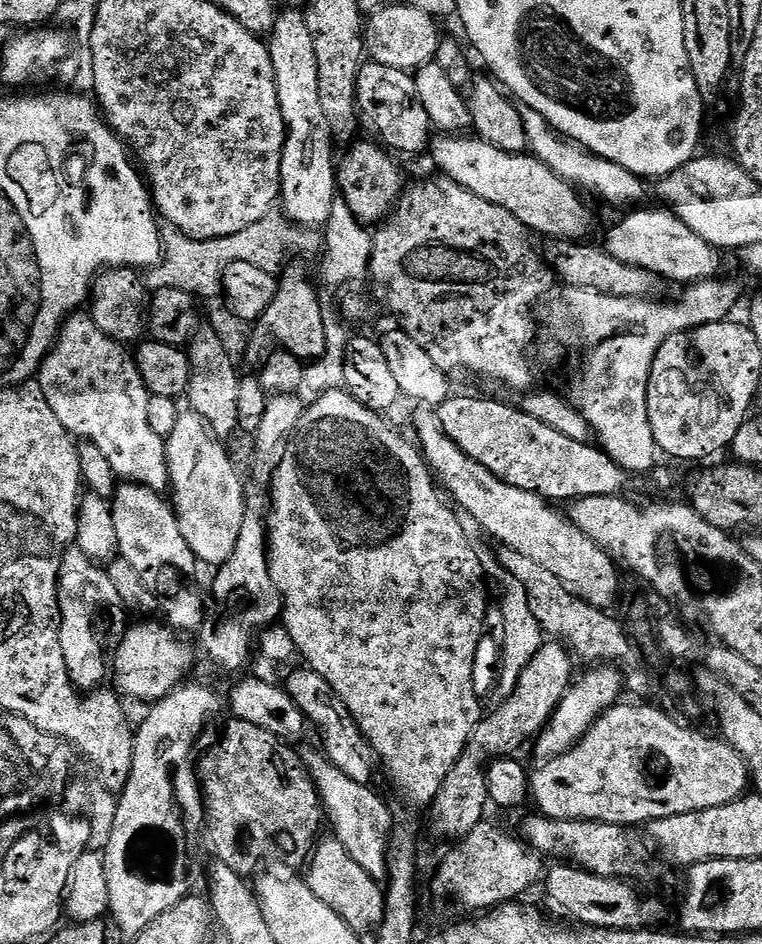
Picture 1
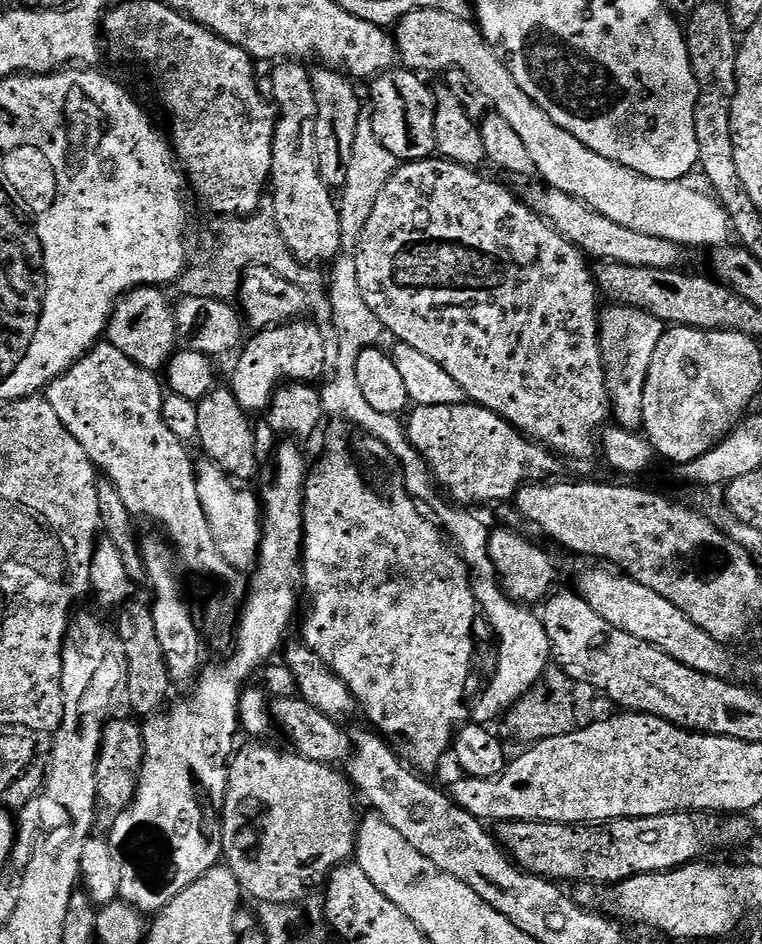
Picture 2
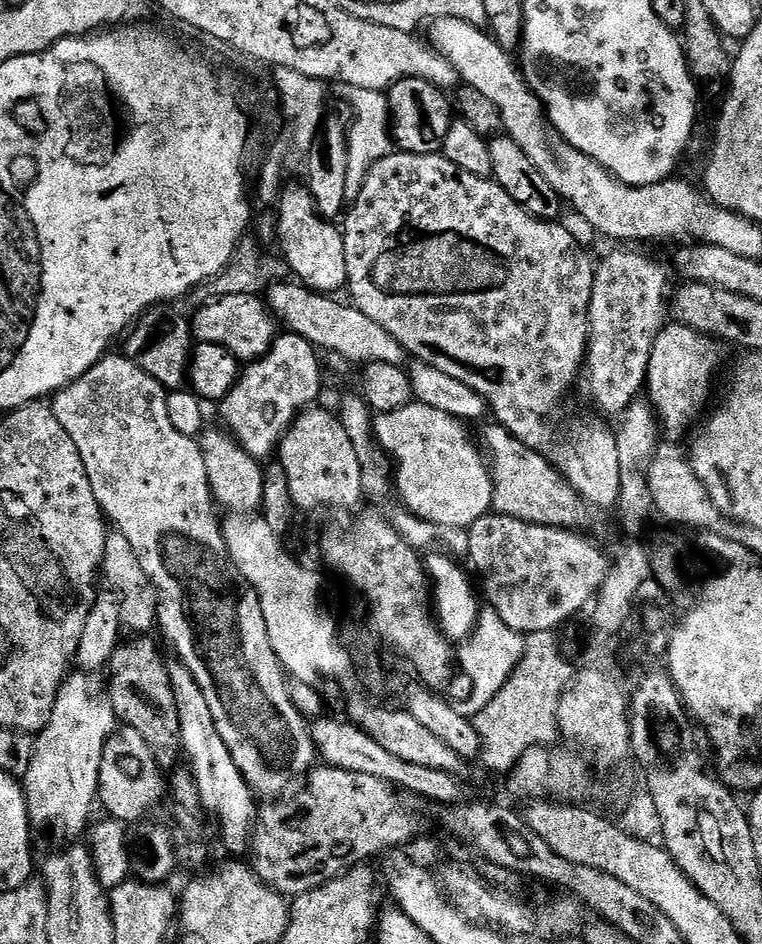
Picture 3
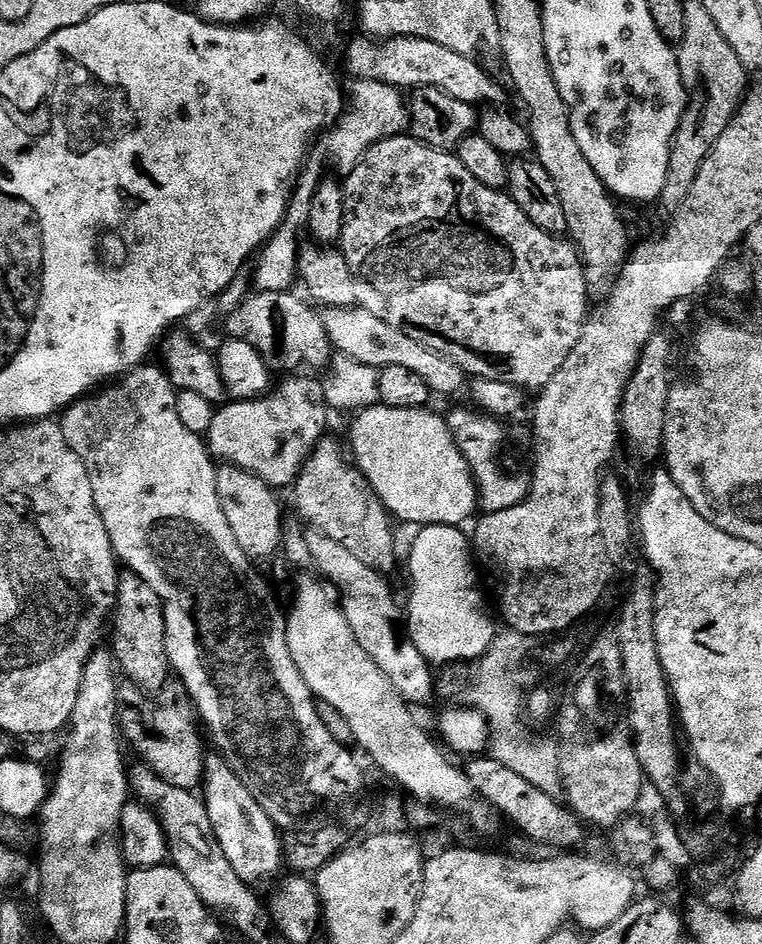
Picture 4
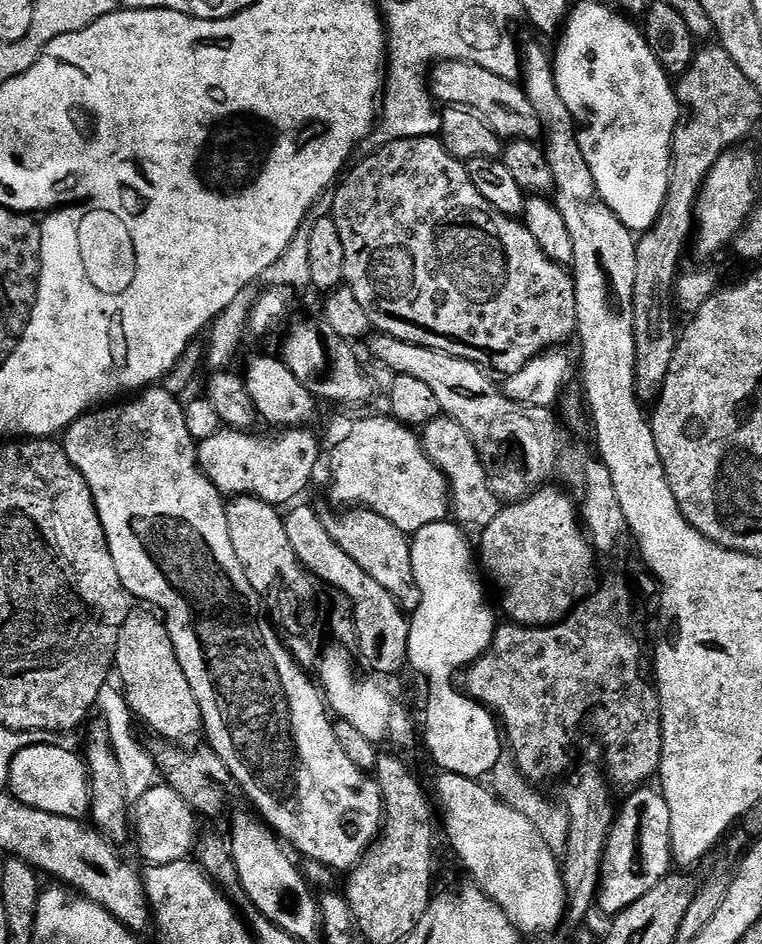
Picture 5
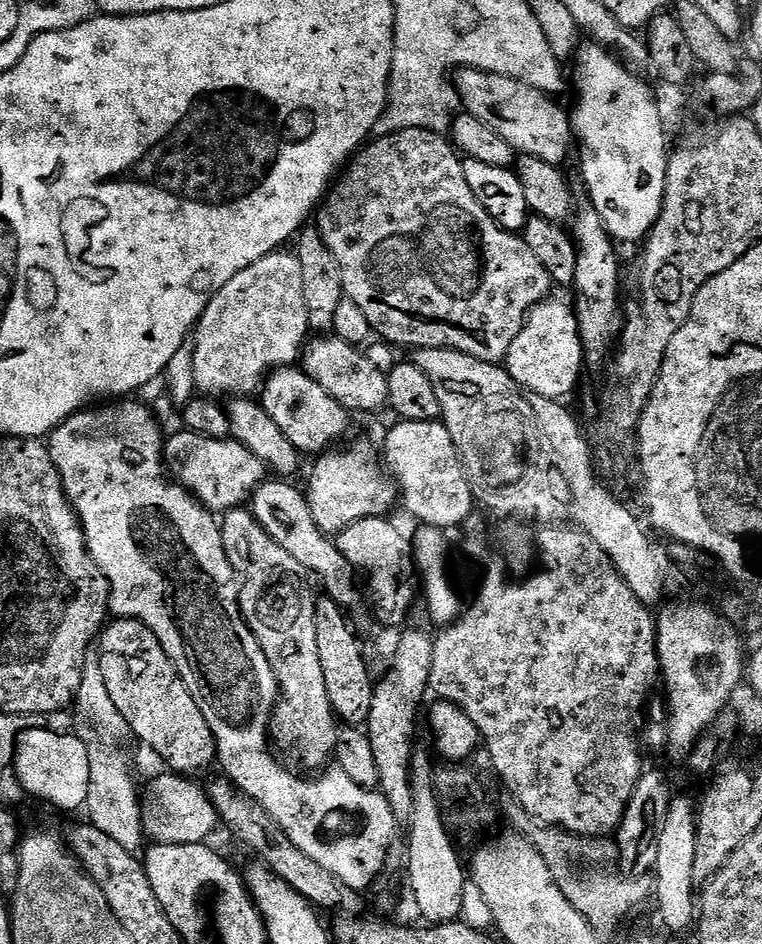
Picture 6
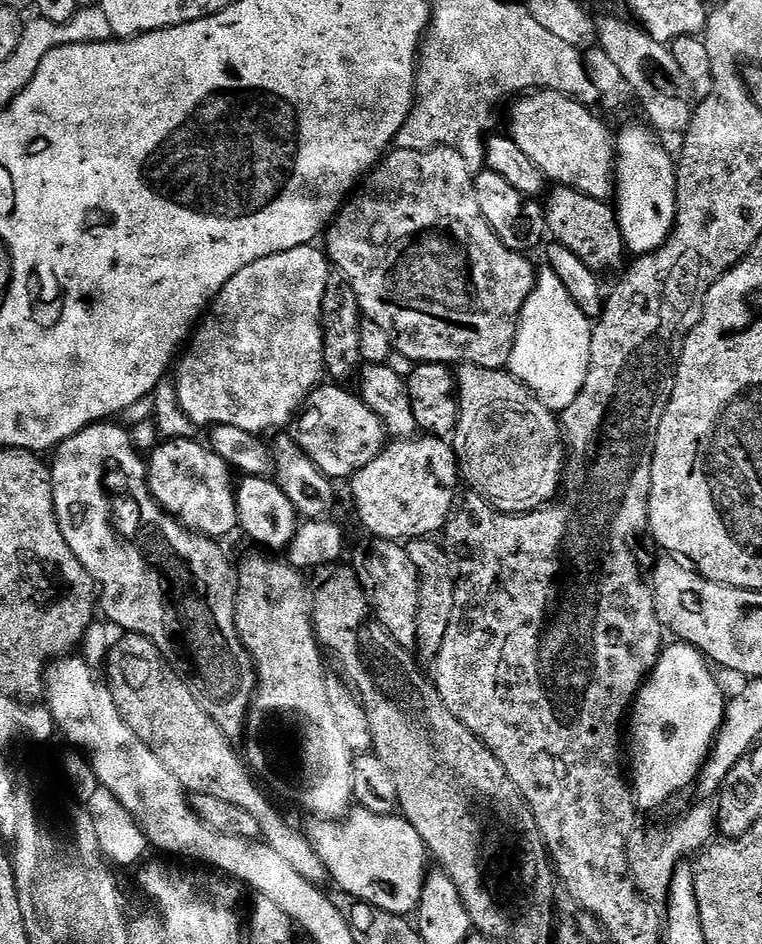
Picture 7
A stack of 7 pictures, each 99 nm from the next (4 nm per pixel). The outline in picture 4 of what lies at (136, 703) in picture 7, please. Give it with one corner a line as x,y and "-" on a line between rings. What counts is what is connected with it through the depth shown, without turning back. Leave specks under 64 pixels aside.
125,571
120,577
120,585
118,586
118,594
116,595
116,611
114,613
114,624
116,620
116,629
111,629
110,640
112,636
112,645
110,651
114,657
115,663
118,665
119,671
129,676
131,683
137,688
141,688
149,694
156,694
156,691
167,682
170,677
170,665
168,662
168,651
166,650
166,622
164,621
164,604
158,598
158,594
154,594
154,590
150,590
150,586
146,586
146,582
142,582
142,578
138,578
133,572

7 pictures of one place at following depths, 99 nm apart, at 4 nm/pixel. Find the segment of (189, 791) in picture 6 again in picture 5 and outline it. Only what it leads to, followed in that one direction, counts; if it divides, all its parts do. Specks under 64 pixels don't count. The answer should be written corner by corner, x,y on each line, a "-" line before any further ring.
163,782
157,783
150,790
135,797
134,814
135,810
136,844
140,847
141,854
148,859
149,865
187,860
193,855
198,842
198,832
196,836
198,816
184,801
182,794
178,794

